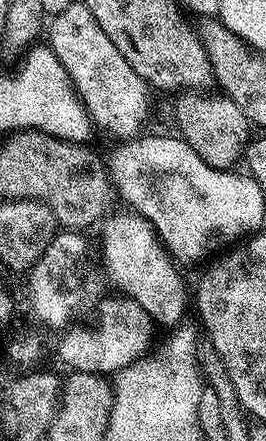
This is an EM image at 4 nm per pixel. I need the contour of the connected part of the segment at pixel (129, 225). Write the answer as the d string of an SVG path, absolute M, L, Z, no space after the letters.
M131 216L125 222L120 222L115 226L112 220L105 221L104 226L104 256L106 266L110 270L117 284L130 295L131 301L140 305L140 309L148 313L153 323L161 322L164 326L172 326L184 314L184 290L181 280L176 276L177 267L170 259L164 245L156 237L152 225L146 219L139 216Z

